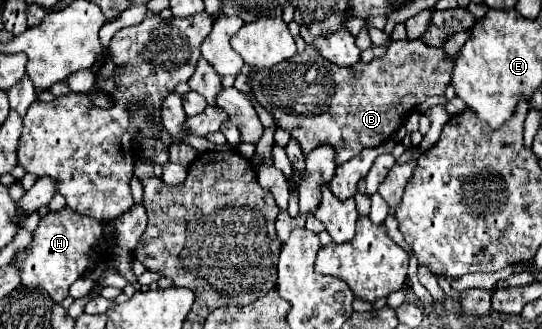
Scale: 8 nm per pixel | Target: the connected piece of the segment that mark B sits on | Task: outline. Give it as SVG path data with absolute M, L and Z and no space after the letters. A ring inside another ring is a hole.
M420 39L392 41L388 51L384 53L384 57L378 57L378 59L374 57L370 63L358 63L354 67L338 67L338 65L322 59L322 55L318 55L318 51L314 47L306 45L304 53L296 53L294 59L286 59L284 63L274 65L274 71L250 71L248 95L254 97L258 101L258 105L262 105L266 111L272 113L274 121L282 129L286 129L294 141L298 141L304 155L308 155L316 147L330 145L336 151L336 165L342 165L348 159L352 159L354 155L358 155L362 149L378 147L378 145L386 143L404 125L408 113L412 113L428 97L444 95L444 91L450 83L450 75L452 75L456 57L458 57L458 53L448 57L442 47L430 47L430 45L422 43ZM290 75L306 75L306 77L296 79L296 83L292 83L292 87L290 87Z

